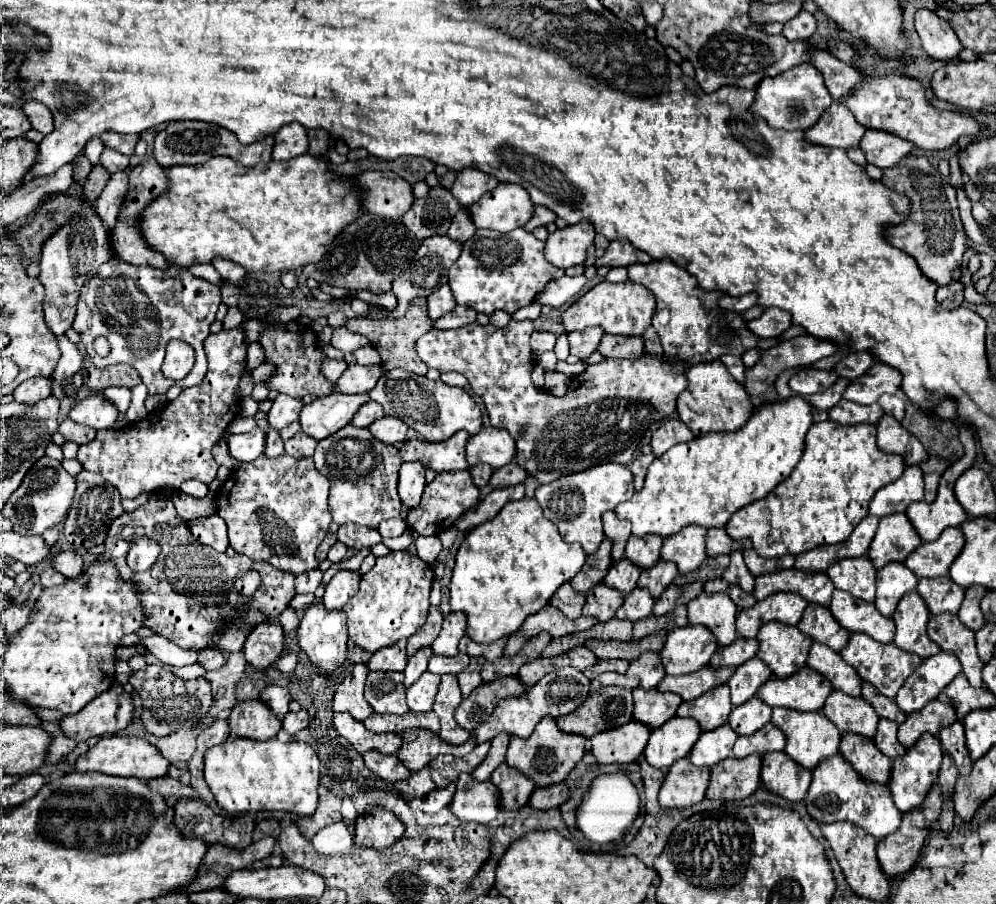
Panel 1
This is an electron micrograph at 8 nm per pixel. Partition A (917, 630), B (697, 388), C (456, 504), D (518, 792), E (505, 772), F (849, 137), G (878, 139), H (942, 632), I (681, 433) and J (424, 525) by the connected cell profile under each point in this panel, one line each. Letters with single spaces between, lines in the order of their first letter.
A
B
C J
D E
F
G
H
I

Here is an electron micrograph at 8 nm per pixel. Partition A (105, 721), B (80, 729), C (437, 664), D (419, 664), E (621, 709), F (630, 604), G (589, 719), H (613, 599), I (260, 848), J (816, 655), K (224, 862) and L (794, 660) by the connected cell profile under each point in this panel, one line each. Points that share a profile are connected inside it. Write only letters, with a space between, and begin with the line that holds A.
A B
C
D
E G
F
H
I K
J
L

